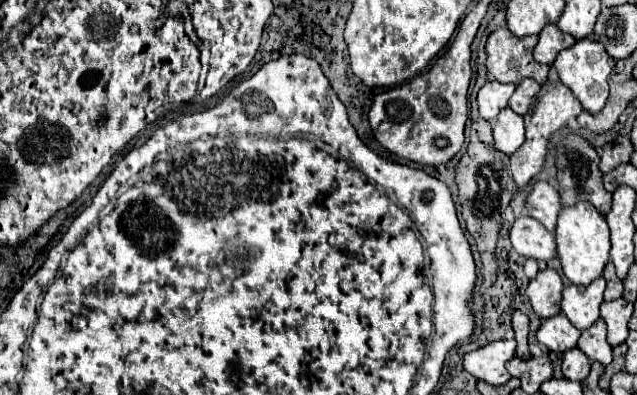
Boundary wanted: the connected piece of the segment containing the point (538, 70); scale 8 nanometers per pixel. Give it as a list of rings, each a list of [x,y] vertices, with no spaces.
[[[507,26],[495,30],[487,40],[487,68],[499,82],[519,84],[523,78],[533,78],[539,84],[547,82],[549,66],[535,62],[533,48],[537,36],[515,38]]]

